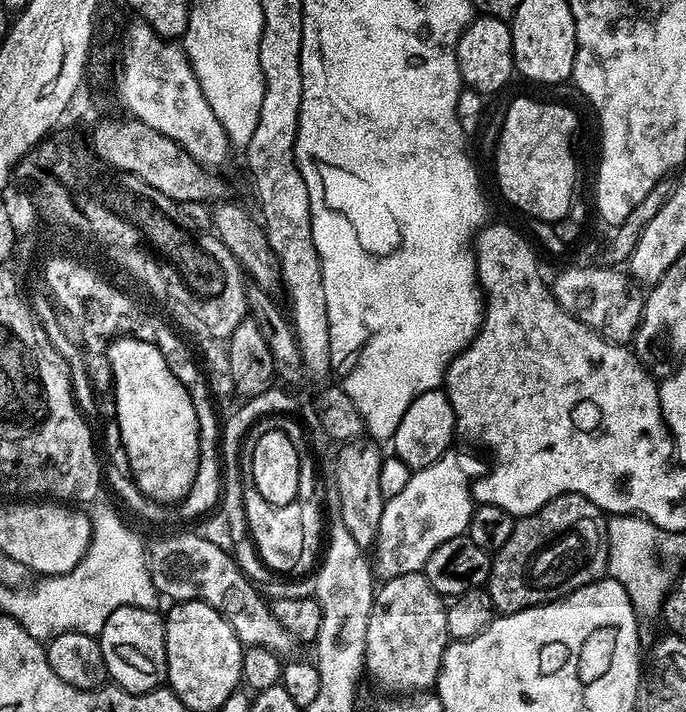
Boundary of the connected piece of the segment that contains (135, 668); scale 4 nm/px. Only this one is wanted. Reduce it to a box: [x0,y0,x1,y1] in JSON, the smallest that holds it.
[99,608,168,692]

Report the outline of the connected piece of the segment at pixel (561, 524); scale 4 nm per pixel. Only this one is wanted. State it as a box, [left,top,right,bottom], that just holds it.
[486,492,608,613]

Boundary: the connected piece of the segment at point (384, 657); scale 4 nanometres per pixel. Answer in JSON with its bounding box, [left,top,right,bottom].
[364,572,450,694]

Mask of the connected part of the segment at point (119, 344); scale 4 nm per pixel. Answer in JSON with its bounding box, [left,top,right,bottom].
[106,336,202,506]

